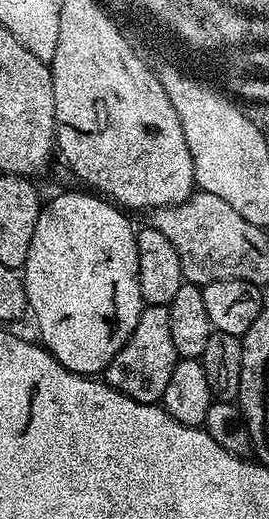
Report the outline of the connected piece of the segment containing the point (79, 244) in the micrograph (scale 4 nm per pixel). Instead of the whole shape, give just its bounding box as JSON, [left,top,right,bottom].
[22,192,146,376]

